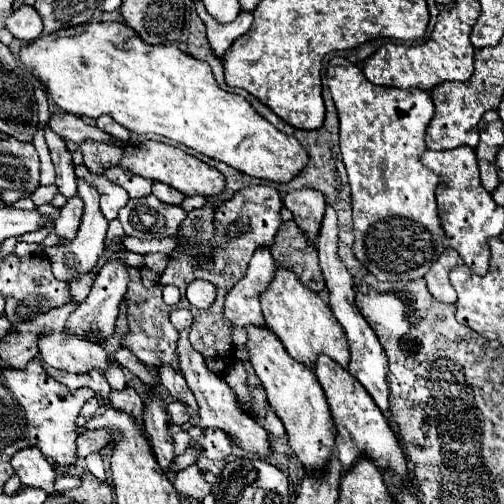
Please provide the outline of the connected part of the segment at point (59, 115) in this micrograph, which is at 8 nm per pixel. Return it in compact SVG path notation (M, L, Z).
M55 112L51 114L47 126L57 134L61 136L65 142L83 142L85 138L91 138L91 140L107 140L107 142L115 142L115 144L121 144L117 142L113 136L109 136L107 132L99 130L97 126L89 126L85 124L79 116L75 114L67 114L67 112Z

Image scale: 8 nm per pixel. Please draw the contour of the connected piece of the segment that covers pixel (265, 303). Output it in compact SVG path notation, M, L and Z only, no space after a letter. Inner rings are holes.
M275 264L277 276L273 276L273 284L265 292L261 292L261 306L267 326L281 338L285 350L301 364L313 366L319 354L327 354L337 360L343 368L349 364L349 344L341 324L335 320L329 304L321 300L321 296L301 284L297 276L293 276L291 268Z

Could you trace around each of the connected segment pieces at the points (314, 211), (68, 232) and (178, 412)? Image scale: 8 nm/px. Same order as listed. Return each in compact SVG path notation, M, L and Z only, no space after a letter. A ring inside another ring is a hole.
M301 188L295 192L287 192L283 204L293 212L293 220L309 234L309 240L313 242L323 220L325 196L315 188Z
M77 196L73 200L67 200L67 204L61 208L59 220L53 224L57 236L61 238L61 244L67 244L69 240L73 240L73 236L77 236L77 228L81 224L81 216L83 216L81 198Z
M171 402L169 406L169 416L171 416L171 424L179 424L179 426L183 426L185 422L189 422L189 410L187 410L187 406L185 404L181 404L181 402Z

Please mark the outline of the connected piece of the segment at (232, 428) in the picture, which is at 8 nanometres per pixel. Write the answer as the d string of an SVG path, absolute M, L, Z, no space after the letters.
M173 310L169 320L179 332L175 352L177 352L177 360L179 360L179 366L181 366L181 374L187 380L187 384L189 384L189 388L195 394L197 404L199 404L199 418L201 418L199 426L201 428L221 428L229 436L233 436L245 452L251 452L251 454L257 454L257 456L269 456L269 440L267 440L265 428L253 418L253 414L249 414L245 408L241 408L235 392L227 386L227 382L223 378L219 378L217 374L213 374L207 368L205 358L191 346L191 342L189 342L189 326L191 326L191 320L193 320L191 312L189 310Z

